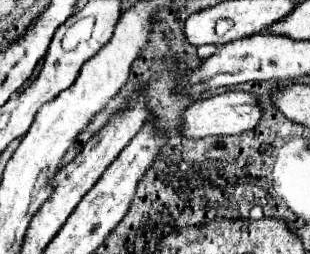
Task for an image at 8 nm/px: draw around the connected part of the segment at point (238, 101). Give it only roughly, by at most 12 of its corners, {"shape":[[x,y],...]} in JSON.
{"shape":[[250,91],[192,103],[182,135],[242,135],[262,109]]}

